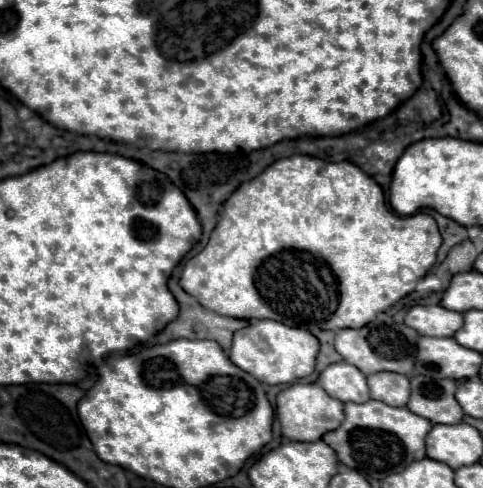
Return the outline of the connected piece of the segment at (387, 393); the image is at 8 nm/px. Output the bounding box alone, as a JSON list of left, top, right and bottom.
[368,373,410,407]

